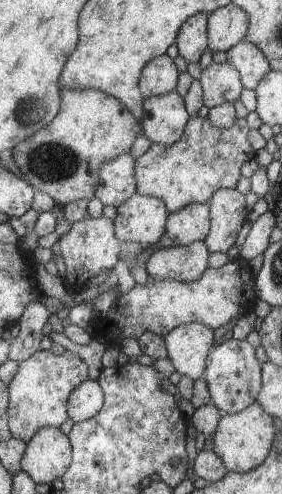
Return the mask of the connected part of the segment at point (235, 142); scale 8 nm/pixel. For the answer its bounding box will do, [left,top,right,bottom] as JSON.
[134,116,255,213]

